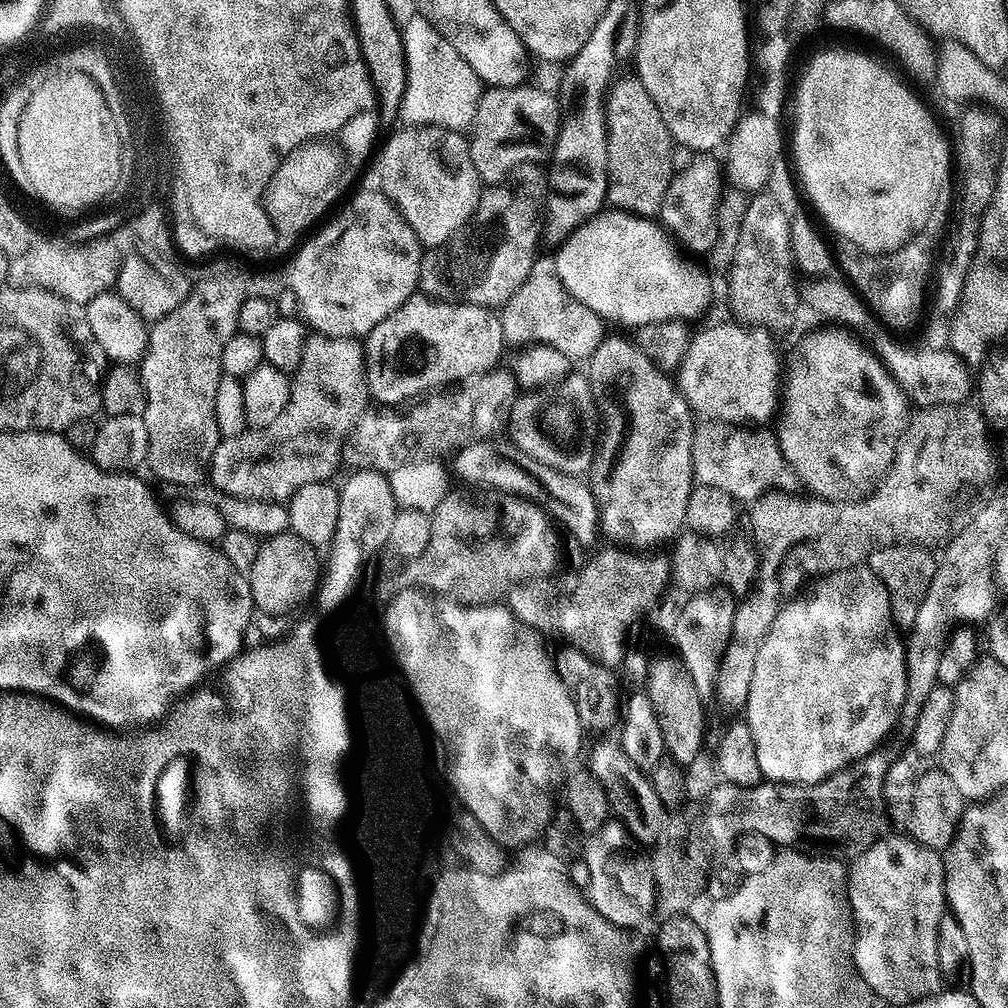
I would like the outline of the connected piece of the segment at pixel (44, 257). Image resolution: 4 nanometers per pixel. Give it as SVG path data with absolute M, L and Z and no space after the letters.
M36 238L23 254L9 259L8 284L14 288L41 288L75 304L86 305L98 294L115 289L121 259L121 253L108 238L84 240L81 244Z

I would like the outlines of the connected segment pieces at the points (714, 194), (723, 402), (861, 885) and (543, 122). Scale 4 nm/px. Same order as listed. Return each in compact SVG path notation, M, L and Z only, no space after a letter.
M712 154L693 155L692 161L682 166L682 170L673 172L670 186L666 186L666 198L662 198L662 206L658 213L659 223L664 225L681 245L686 244L694 252L710 251L720 236L716 211L720 208L720 191L726 188L726 181L722 175L721 161L719 159L716 161L714 157Z
M739 322L712 324L688 341L688 349L674 373L674 383L680 389L684 401L697 417L705 421L721 420L723 424L751 422L764 426L777 415L778 401L782 396L782 360L776 357L776 344L762 328L745 326Z
M907 834L901 836L881 835L868 847L861 856L855 857L846 868L846 908L850 913L850 924L854 929L852 937L852 967L856 970L856 975L860 981L867 986L877 1001L885 1000L888 1004L900 1004L907 1006L910 1002L921 1000L927 996L933 996L941 991L942 977L938 970L938 922L946 914L946 905L944 902L944 857L937 849L922 846L917 840L913 840Z
M489 87L481 91L476 117L470 129L468 149L474 170L485 185L500 183L520 164L547 161L556 146L562 111L550 93L540 88L526 87Z

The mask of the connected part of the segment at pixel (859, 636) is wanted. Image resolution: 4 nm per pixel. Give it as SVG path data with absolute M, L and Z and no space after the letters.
M867 566L847 568L841 572L829 572L826 576L813 579L807 590L791 597L781 606L762 646L758 646L758 658L754 658L754 674L750 678L750 694L742 713L750 730L750 738L754 746L754 754L758 758L761 777L765 781L782 784L813 784L834 774L839 768L844 768L858 758L870 754L879 744L885 743L889 739L888 731L897 727L902 702L906 698L904 645L901 629L896 627L890 614L890 598L886 594L886 586L882 586L882 582Z

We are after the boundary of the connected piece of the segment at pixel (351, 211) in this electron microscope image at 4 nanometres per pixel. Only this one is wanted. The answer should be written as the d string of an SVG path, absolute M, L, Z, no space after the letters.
M379 190L358 193L334 216L320 226L325 228L317 227L295 249L291 257L290 292L292 288L296 304L300 307L299 315L313 333L338 338L364 338L370 330L374 330L374 326L378 326L378 322L382 322L382 318L394 314L394 310L398 310L398 306L402 306L402 302L409 300L417 291L422 245L414 230L410 230L406 218L402 218L402 214Z

